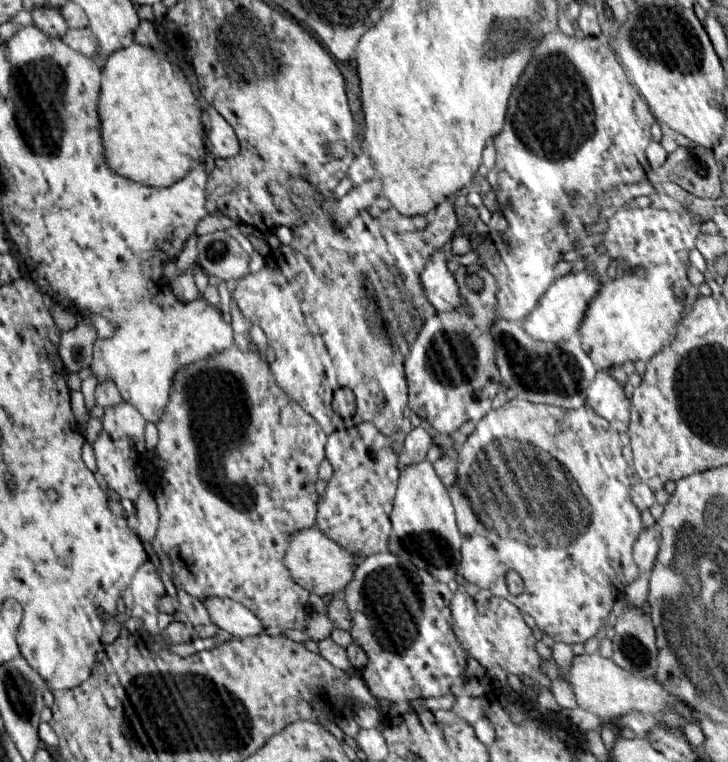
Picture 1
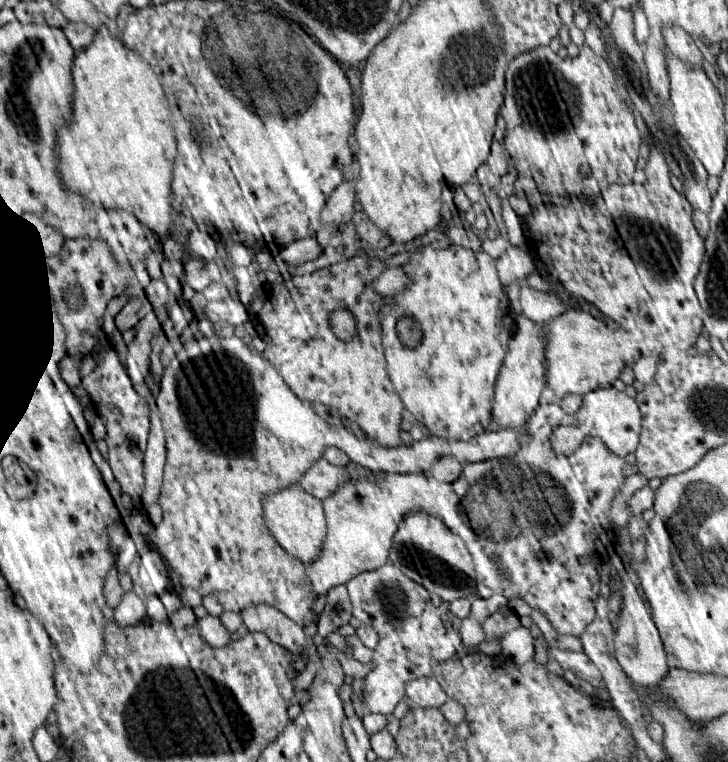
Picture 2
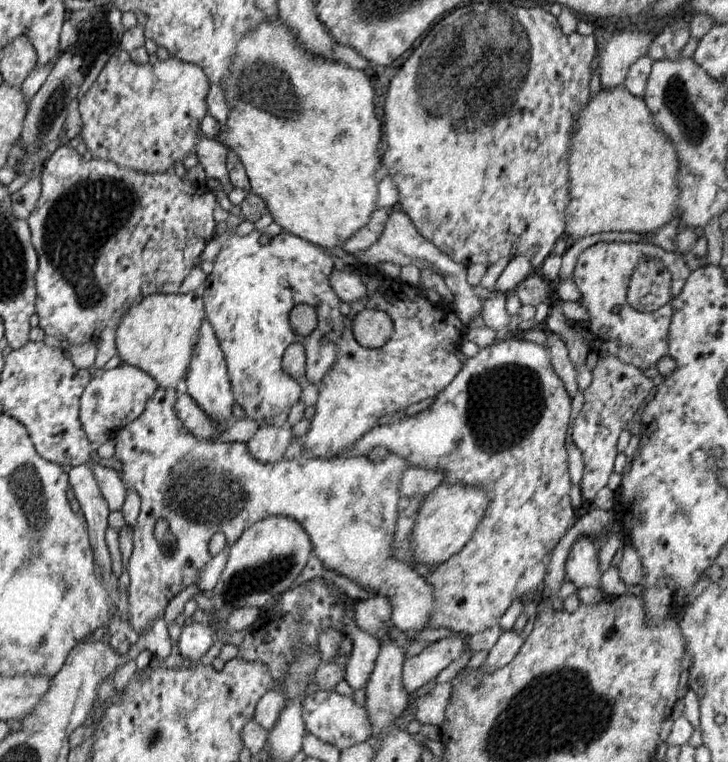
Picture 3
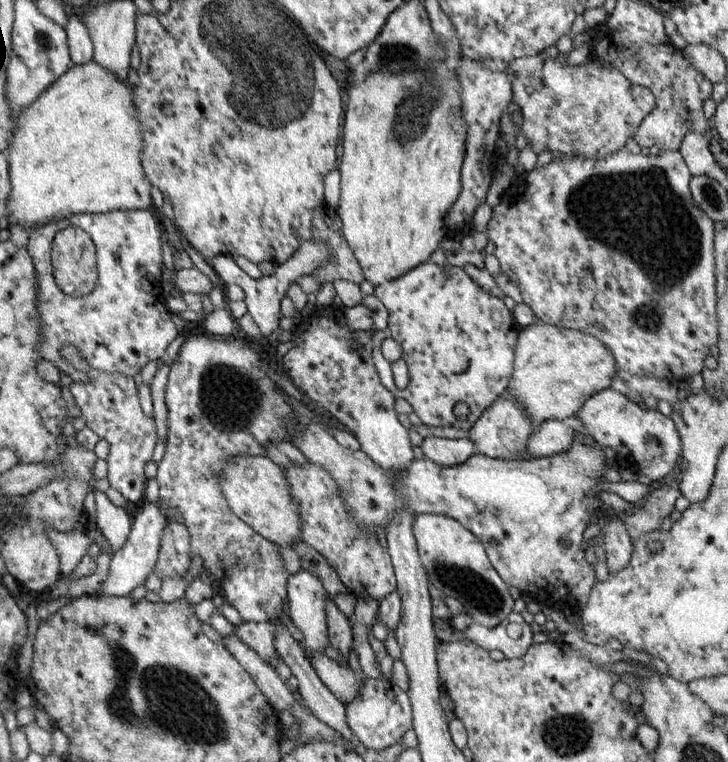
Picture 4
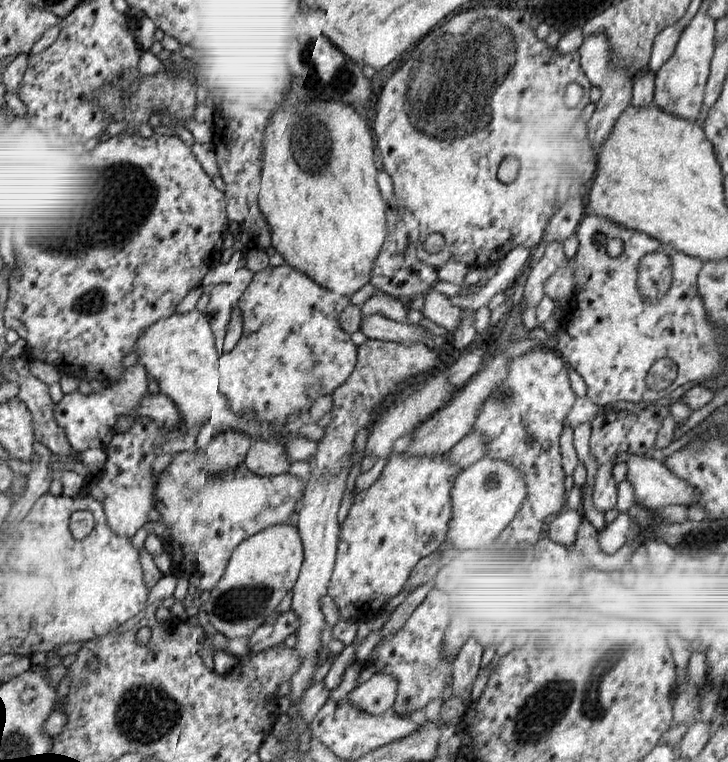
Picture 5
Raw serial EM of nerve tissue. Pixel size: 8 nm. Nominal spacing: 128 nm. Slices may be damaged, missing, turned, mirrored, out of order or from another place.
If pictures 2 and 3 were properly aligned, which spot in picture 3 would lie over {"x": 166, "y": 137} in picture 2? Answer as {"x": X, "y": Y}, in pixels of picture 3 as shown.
{"x": 558, "y": 155}

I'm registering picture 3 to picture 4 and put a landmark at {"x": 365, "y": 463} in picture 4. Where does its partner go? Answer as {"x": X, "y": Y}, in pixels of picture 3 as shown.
{"x": 351, "y": 469}

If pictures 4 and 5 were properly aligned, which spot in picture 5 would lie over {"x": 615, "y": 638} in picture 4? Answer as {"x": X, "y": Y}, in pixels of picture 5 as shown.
{"x": 108, "y": 623}

